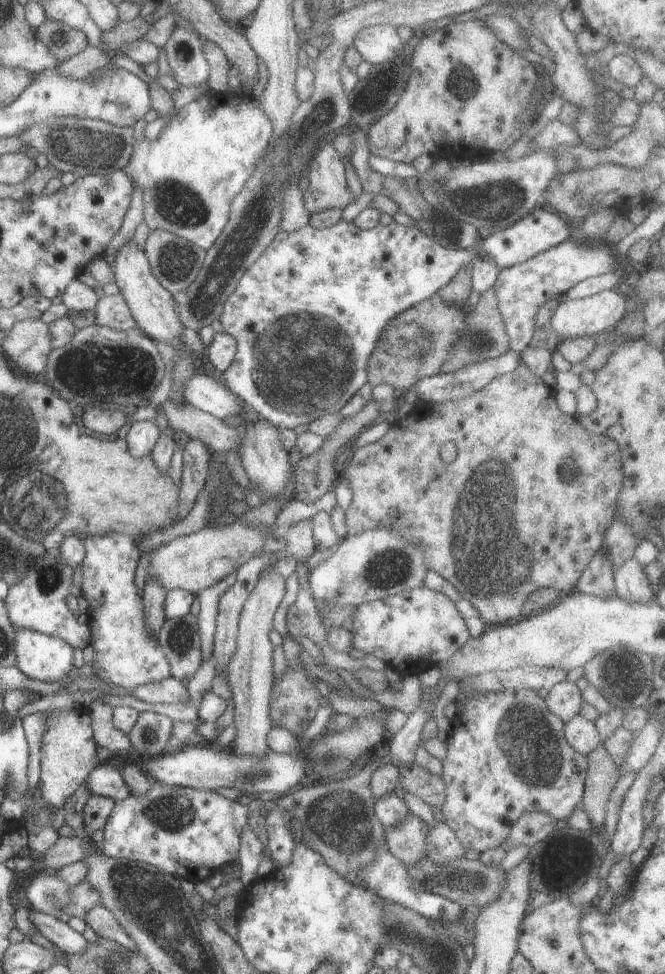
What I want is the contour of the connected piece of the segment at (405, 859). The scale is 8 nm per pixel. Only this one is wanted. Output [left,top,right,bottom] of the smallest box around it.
[384,811,428,865]

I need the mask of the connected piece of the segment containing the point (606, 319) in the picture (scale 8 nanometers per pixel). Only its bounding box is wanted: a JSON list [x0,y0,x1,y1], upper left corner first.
[549,288,626,339]

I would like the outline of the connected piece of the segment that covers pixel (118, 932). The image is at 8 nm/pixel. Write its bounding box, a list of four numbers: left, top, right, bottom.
[82,905,135,952]

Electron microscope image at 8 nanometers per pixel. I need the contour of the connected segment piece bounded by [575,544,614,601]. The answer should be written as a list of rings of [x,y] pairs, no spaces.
[[[602,544],[600,550],[593,555],[586,567],[583,567],[580,577],[576,580],[575,590],[586,595],[593,595],[604,601],[613,594],[612,579],[613,564],[609,557],[604,558]]]

